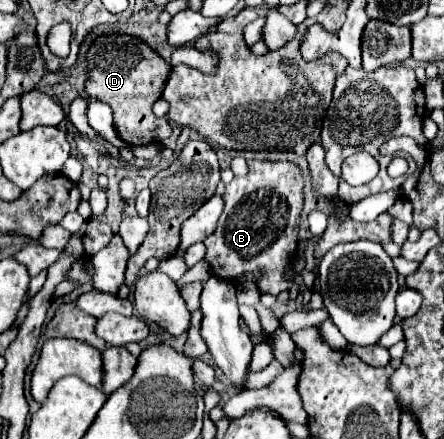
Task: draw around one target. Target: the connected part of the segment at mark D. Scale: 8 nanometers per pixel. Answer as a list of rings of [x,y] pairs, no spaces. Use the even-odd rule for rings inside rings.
[[[100,36],[88,52],[88,80],[86,94],[106,102],[114,112],[114,126],[122,140],[130,146],[158,144],[172,134],[164,118],[154,116],[152,104],[162,94],[168,80],[170,64],[166,64],[154,50],[132,36]]]

